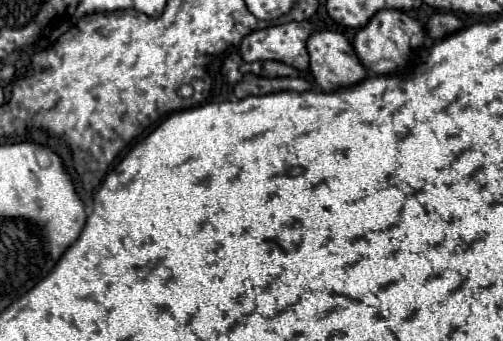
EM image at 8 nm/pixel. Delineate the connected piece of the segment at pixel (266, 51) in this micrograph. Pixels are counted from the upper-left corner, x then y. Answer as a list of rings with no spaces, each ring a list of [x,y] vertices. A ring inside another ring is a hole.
[[[292,21],[246,35],[238,51],[246,63],[274,59],[298,71],[306,71],[308,69],[306,39],[310,37],[310,33],[312,33],[310,23]]]

